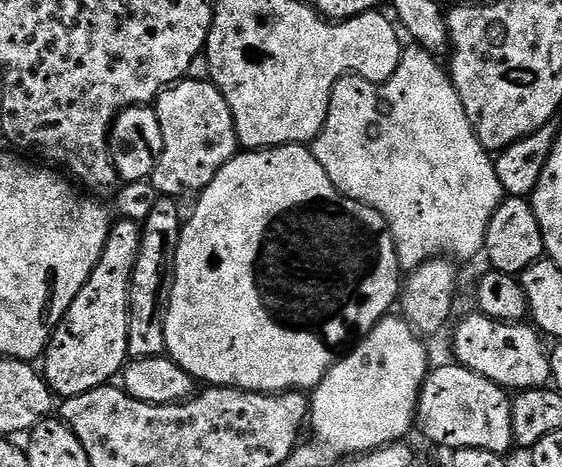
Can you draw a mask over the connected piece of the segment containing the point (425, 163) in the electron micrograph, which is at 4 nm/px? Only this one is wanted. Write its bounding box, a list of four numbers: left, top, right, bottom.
[311,46,503,270]

